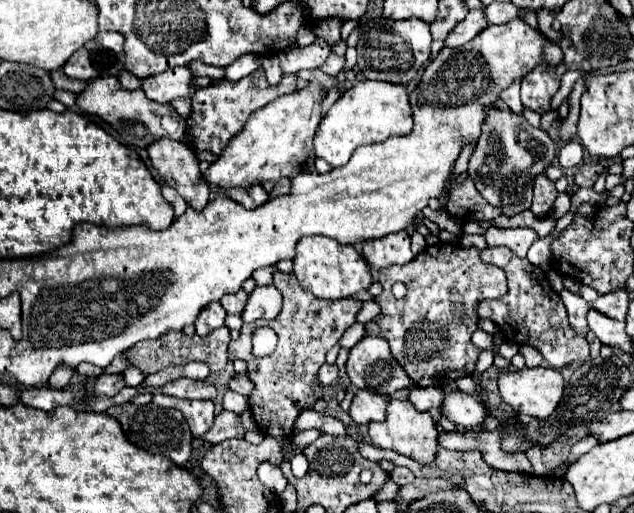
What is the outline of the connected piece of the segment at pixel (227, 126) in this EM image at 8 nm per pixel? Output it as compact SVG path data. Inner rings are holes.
M258 68L256 72L248 74L246 78L238 80L238 82L230 82L230 80L214 80L210 86L200 88L194 92L192 96L192 114L186 118L186 132L192 138L192 146L196 148L196 152L212 152L216 156L220 156L226 148L226 144L230 144L230 140L244 128L248 116L256 110L266 106L268 102L276 100L278 96L290 94L294 92L296 86L296 76L292 74L284 74L282 82L272 88L266 82L264 70Z

